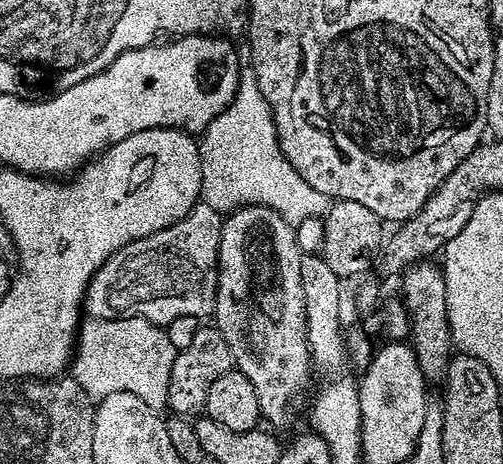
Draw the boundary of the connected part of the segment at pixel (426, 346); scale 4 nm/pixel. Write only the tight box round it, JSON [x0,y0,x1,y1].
[403,261,454,380]

